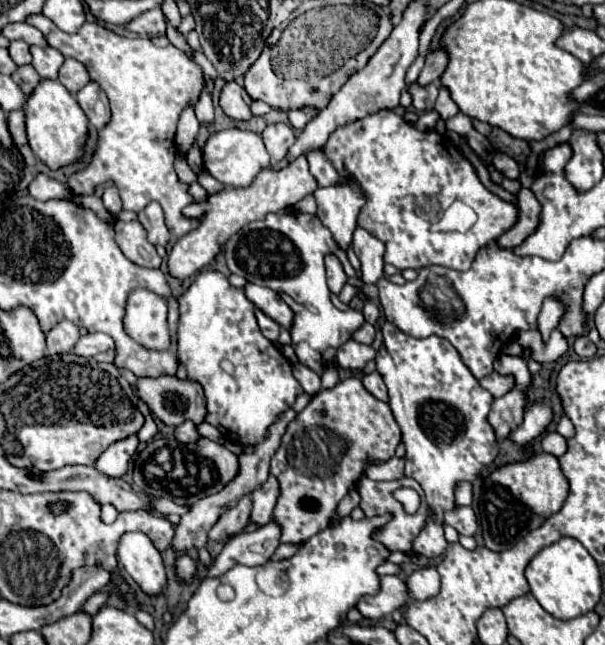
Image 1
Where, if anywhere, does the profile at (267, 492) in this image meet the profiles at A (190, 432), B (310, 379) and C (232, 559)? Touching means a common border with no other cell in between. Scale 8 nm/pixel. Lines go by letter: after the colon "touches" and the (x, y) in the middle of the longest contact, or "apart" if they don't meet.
A: apart
B: apart
C: touches (263, 524)

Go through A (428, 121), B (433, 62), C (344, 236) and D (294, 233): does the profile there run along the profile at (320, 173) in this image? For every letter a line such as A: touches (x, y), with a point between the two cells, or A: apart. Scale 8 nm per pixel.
A: apart
B: apart
C: touches (329, 186)
D: apart

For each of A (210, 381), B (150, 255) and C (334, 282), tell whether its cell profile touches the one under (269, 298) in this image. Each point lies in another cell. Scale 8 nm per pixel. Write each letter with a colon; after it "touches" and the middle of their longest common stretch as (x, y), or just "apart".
A: touches (248, 298)
B: apart
C: apart

